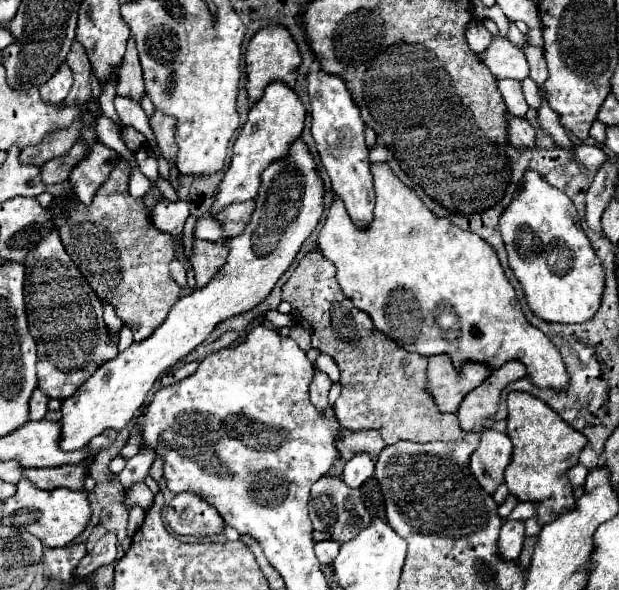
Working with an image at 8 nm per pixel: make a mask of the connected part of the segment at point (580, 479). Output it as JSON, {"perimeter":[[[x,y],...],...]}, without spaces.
{"perimeter":[[[580,463],[568,471],[568,479],[570,479],[570,483],[572,483],[572,489],[574,489],[574,495],[576,495],[576,497],[584,495],[584,483],[586,483],[586,475],[588,475],[588,473],[590,473],[590,471],[588,471],[584,465],[580,465]]]}

